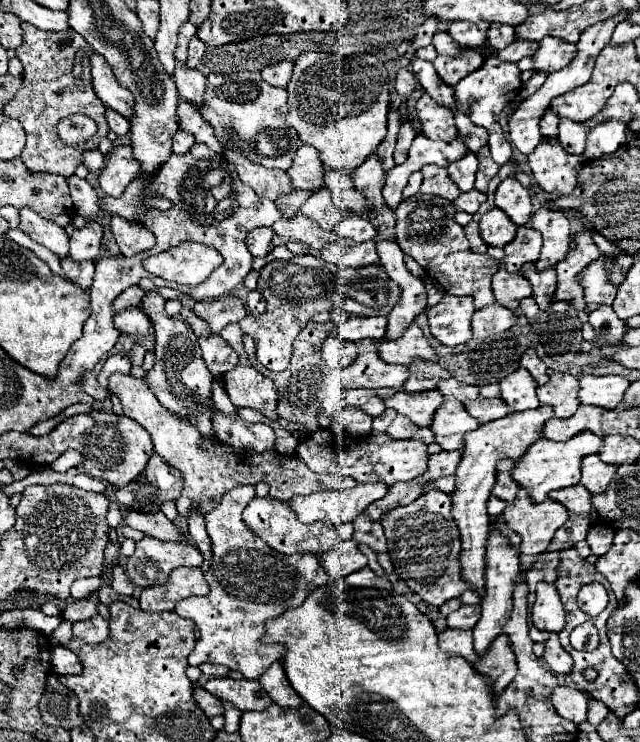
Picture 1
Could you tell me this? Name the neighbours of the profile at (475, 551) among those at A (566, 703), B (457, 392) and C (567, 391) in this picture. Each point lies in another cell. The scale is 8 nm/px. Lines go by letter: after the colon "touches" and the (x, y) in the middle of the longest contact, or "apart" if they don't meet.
A: apart
B: apart
C: touches (550, 406)

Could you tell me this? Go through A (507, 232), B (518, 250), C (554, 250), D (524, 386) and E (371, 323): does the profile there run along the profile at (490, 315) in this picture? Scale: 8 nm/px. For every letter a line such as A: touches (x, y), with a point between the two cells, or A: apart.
A: apart
B: apart
C: apart
D: apart
E: apart

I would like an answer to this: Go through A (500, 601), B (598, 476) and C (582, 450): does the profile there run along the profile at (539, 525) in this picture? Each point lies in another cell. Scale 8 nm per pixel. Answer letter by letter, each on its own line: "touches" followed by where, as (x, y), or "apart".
A: touches (519, 562)
B: apart
C: touches (530, 496)

